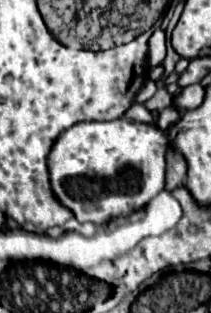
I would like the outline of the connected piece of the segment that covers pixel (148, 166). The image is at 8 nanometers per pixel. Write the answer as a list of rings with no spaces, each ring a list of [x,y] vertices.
[[[116,118],[110,122],[78,122],[54,142],[48,154],[50,186],[62,206],[66,206],[78,222],[106,224],[110,218],[130,214],[146,206],[164,188],[164,170],[168,136],[152,124],[134,122],[128,118]]]

